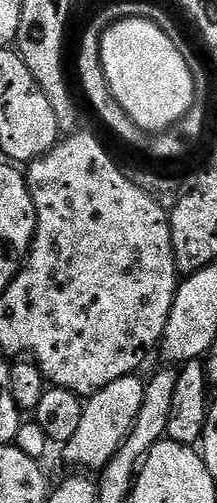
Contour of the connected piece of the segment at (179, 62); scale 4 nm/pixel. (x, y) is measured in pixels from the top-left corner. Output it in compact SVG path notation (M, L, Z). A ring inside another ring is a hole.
M131 16L128 20L117 20L114 24L110 24L107 28L104 28L103 34L99 38L99 61L103 63L103 73L107 79L108 86L111 87L111 95L123 107L128 118L145 132L165 132L174 129L174 124L179 119L180 123L186 117L187 111L197 103L197 96L195 96L197 85L191 73L191 68L187 65L187 56L181 51L176 37L174 35L171 37L171 35L172 33L168 29L159 28L153 22L143 19L142 16Z

